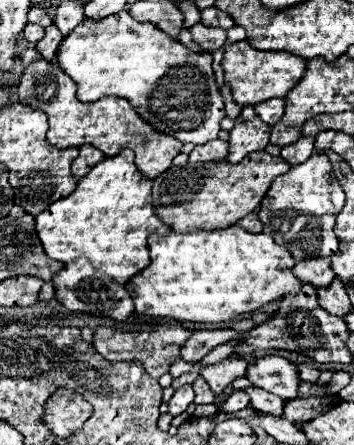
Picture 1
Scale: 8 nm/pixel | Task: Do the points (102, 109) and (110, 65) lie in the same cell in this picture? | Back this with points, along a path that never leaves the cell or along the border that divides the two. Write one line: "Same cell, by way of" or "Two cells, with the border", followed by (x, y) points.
Two cells, with the border (77, 94), (78, 99), (84, 103), (96, 102), (101, 98), (114, 96), (129, 101), (131, 108)

